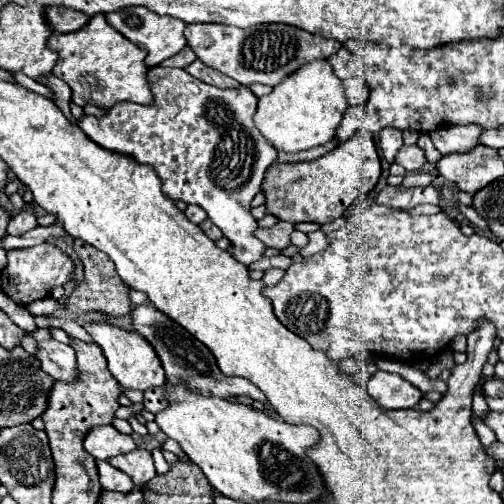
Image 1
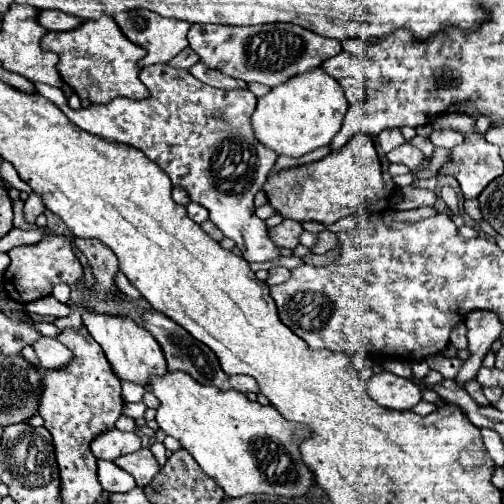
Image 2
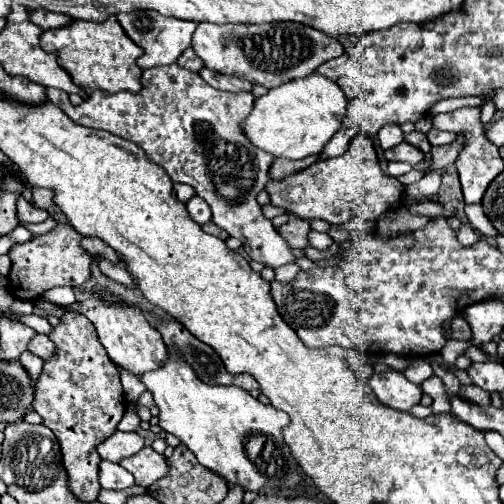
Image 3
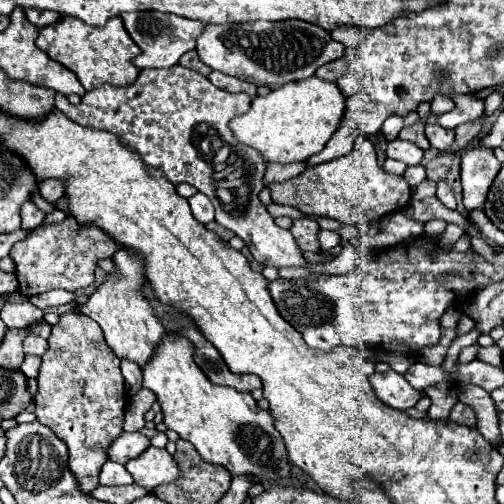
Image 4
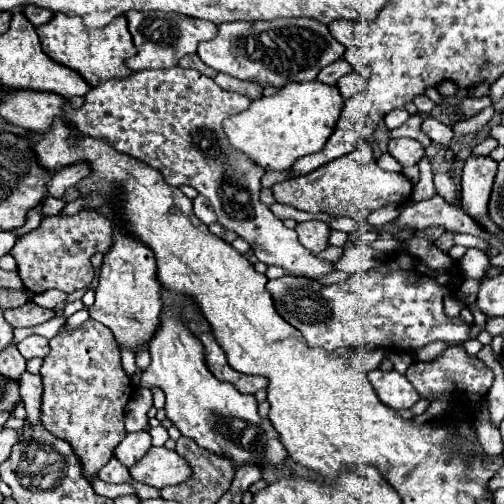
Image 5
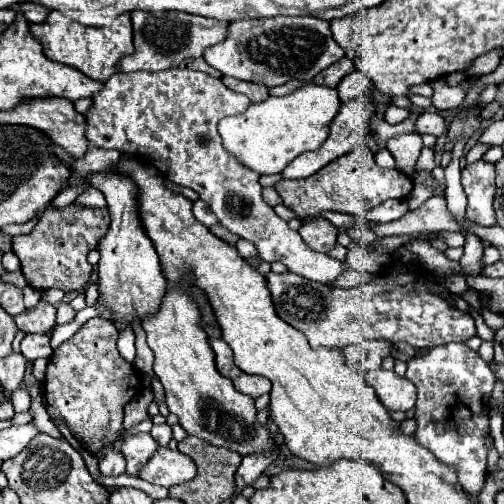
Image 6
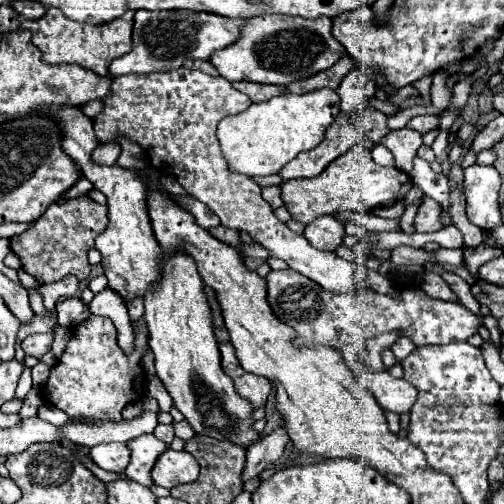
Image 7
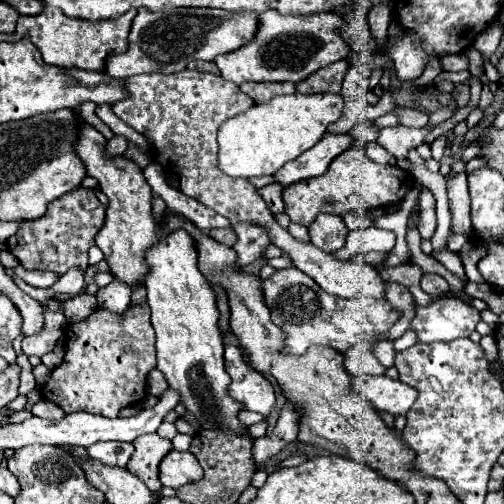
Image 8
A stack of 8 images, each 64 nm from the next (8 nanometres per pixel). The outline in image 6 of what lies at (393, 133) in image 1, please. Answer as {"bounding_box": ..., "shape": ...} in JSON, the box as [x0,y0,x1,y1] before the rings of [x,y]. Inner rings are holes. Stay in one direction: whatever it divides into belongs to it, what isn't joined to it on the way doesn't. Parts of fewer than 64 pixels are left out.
{"bounding_box":[384,104,410,124],"shape":[[[388,104],[388,106],[386,106],[386,110],[384,110],[384,120],[386,120],[388,124],[398,124],[398,122],[406,120],[408,116],[410,116],[410,112],[408,112],[408,110],[398,108],[398,106],[394,106],[394,104]]]}

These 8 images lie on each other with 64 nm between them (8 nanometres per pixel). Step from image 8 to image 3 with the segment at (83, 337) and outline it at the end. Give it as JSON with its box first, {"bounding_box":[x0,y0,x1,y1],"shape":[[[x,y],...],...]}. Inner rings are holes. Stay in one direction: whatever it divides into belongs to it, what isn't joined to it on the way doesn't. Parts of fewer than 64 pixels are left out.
{"bounding_box":[34,312,126,502],"shape":[[[66,312],[62,322],[52,330],[50,340],[60,348],[60,356],[44,362],[36,382],[34,410],[44,418],[44,426],[54,432],[60,444],[70,492],[78,500],[94,502],[100,492],[98,464],[102,460],[96,452],[96,444],[116,432],[116,426],[126,412],[120,370],[108,360],[104,346],[98,344],[92,322],[78,312]]]}

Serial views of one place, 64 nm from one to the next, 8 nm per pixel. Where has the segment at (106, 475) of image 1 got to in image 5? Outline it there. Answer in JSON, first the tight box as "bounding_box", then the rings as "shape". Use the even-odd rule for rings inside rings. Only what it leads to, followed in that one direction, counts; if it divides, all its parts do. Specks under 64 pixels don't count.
{"bounding_box":[98,458,130,484],"shape":[[[112,458],[98,474],[100,480],[108,482],[108,484],[124,484],[124,482],[130,482],[130,472],[124,464],[120,464],[116,458]]]}

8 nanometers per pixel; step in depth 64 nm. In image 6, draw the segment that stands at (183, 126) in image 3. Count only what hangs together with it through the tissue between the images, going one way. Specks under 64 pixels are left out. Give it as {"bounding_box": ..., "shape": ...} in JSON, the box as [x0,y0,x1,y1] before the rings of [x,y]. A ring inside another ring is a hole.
{"bounding_box":[84,68,346,284],"shape":[[[170,68],[162,72],[118,72],[108,78],[100,92],[92,96],[92,106],[84,114],[86,118],[86,136],[90,144],[98,148],[118,150],[122,154],[132,154],[144,158],[150,166],[154,166],[166,180],[176,186],[188,186],[200,194],[218,222],[226,226],[230,232],[238,234],[244,240],[250,240],[258,248],[258,256],[264,262],[282,262],[290,272],[304,276],[308,280],[316,280],[322,284],[330,284],[336,280],[346,266],[340,260],[330,258],[328,254],[312,252],[296,230],[290,230],[286,220],[278,218],[274,210],[262,200],[262,186],[258,182],[260,174],[246,168],[236,156],[228,154],[222,146],[222,138],[216,130],[218,122],[226,116],[240,114],[250,106],[250,100],[244,94],[238,94],[226,88],[218,78],[212,78],[198,70],[182,70]]]}

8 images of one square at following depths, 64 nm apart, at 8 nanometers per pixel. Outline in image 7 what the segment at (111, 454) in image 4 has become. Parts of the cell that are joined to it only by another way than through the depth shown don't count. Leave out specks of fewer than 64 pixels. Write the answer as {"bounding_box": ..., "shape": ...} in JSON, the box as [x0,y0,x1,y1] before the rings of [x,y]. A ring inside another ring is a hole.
{"bounding_box":[124,434,168,486],"shape":[[[142,434],[134,440],[130,440],[126,446],[130,448],[132,456],[130,456],[130,464],[124,474],[130,480],[136,480],[144,486],[152,486],[152,478],[148,476],[148,472],[152,470],[156,456],[160,456],[164,452],[164,448],[168,448],[168,444],[158,440],[154,434]]]}

